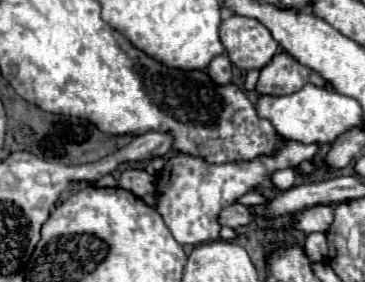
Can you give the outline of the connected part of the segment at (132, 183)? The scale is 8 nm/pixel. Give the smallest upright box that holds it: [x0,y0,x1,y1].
[118,170,156,198]

